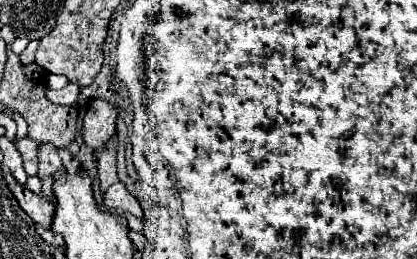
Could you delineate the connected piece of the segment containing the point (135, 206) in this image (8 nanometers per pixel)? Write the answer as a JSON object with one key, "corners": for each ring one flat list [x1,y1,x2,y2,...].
{"corners":[[121,181,115,183,115,185,111,185,111,187,105,191,103,203,105,203,105,207,109,207,109,209,119,209,119,211,125,211,125,213,135,215,137,219,143,219,141,205,139,205,137,199,125,189,125,185,123,185]]}

